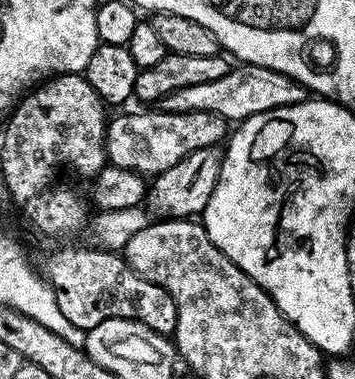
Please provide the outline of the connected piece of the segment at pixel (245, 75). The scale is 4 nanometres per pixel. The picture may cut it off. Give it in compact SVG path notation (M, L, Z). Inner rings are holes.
M239 62L228 67L227 72L221 74L221 78L173 90L169 95L162 96L157 104L165 112L208 112L217 114L228 122L242 122L253 114L261 114L265 110L277 110L281 106L299 104L302 100L308 99L308 96L305 85L289 78L289 74L269 70L269 66Z

